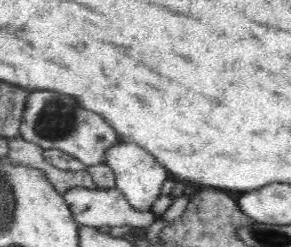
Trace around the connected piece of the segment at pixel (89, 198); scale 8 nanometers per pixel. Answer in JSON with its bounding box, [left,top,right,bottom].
[61,186,129,227]

